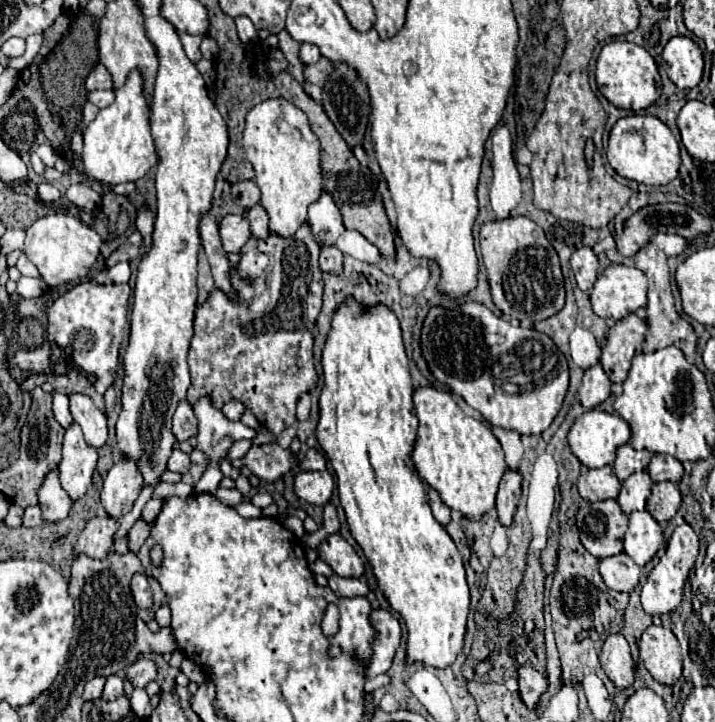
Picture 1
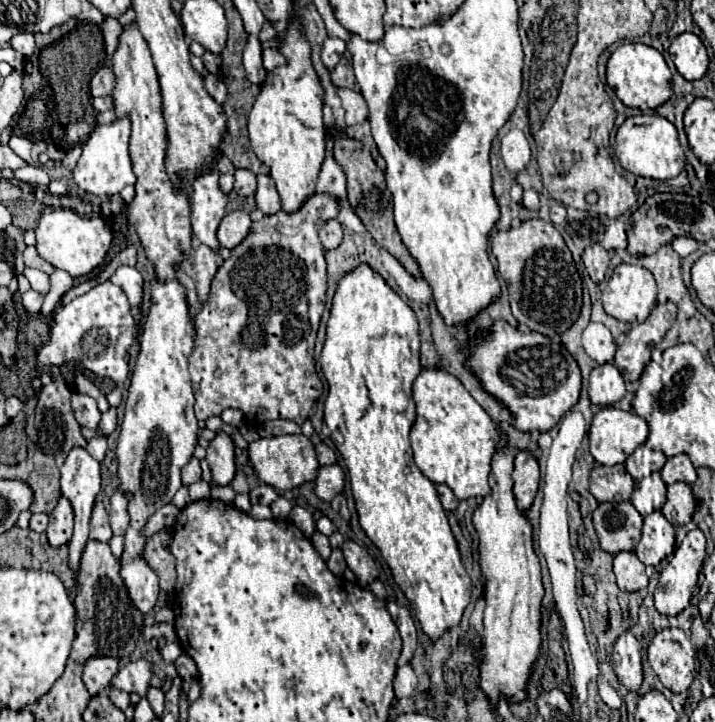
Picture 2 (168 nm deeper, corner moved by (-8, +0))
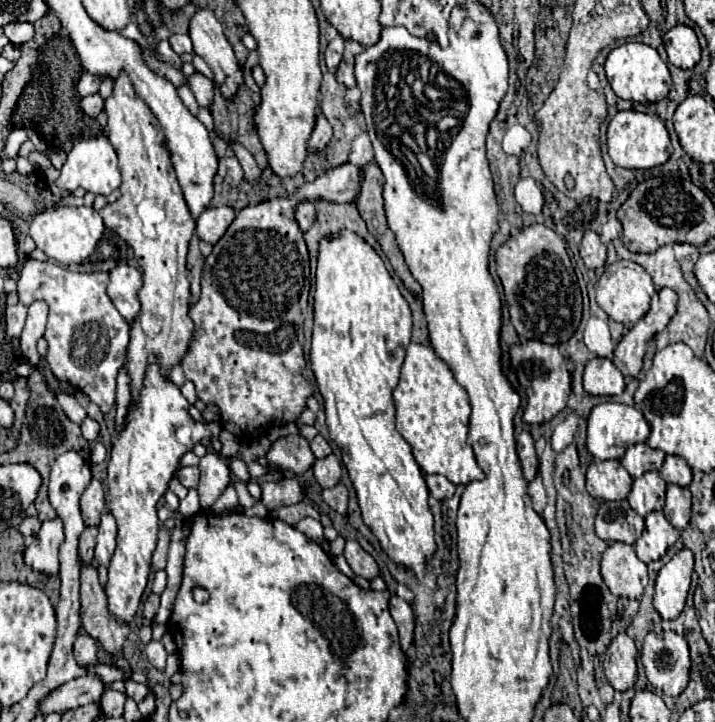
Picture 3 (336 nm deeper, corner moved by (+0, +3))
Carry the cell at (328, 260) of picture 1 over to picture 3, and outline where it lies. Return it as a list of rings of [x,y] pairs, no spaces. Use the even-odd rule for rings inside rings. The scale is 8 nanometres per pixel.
[[[312,202],[298,204],[298,208],[296,208],[296,222],[298,222],[298,226],[304,232],[310,230],[314,226],[314,222],[316,222],[316,206]]]

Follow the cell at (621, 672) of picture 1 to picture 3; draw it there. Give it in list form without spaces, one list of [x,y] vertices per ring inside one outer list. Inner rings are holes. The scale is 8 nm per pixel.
[[[626,634],[614,636],[604,654],[604,674],[614,690],[624,692],[636,682],[636,658],[638,650],[632,638]]]

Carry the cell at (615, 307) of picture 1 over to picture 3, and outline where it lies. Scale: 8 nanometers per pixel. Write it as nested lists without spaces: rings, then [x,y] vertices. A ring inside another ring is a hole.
[[[616,260],[614,264],[606,266],[602,278],[598,280],[596,286],[596,302],[598,306],[616,322],[622,324],[634,324],[638,322],[650,308],[650,298],[654,296],[656,288],[652,284],[650,274],[636,262],[630,260]]]

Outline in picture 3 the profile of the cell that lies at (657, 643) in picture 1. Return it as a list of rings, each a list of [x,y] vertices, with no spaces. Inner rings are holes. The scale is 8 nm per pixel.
[[[666,630],[662,634],[648,632],[642,644],[640,660],[644,664],[648,682],[658,694],[678,696],[686,688],[690,654],[684,636],[676,634],[674,630]]]

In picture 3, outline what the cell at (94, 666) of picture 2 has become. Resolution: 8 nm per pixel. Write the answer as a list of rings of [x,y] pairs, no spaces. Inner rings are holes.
[[[86,632],[78,634],[78,638],[74,642],[74,656],[82,668],[96,666],[98,664],[98,642]]]

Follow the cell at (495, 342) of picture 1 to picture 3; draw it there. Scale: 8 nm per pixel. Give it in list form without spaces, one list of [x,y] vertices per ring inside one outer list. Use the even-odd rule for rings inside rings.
[[[528,340],[524,344],[514,344],[510,346],[510,362],[512,370],[518,372],[518,382],[520,388],[526,392],[528,404],[524,408],[522,420],[526,424],[544,424],[552,420],[560,410],[566,408],[568,398],[570,398],[570,372],[566,366],[566,358],[560,354],[556,346],[544,344],[540,340]]]

